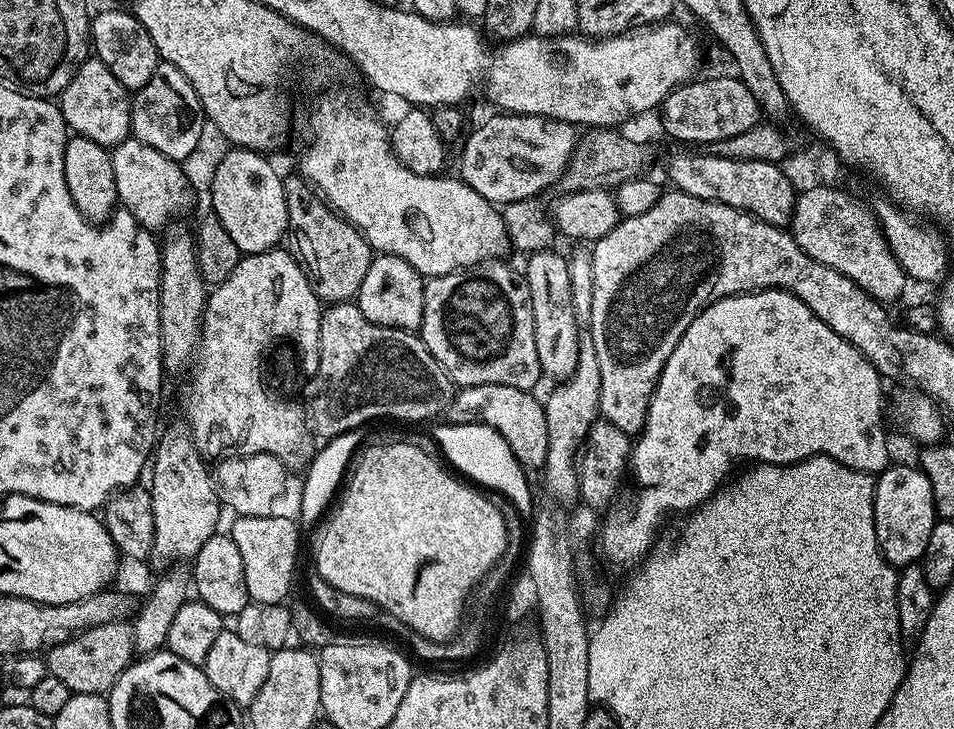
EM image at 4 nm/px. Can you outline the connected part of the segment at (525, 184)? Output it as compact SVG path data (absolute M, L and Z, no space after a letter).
M496 115L469 134L460 152L459 179L497 206L539 197L544 184L555 185L566 170L578 143L577 129L542 116Z

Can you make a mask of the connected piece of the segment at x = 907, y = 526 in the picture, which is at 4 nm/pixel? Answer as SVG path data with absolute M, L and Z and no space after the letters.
M896 464L884 469L875 477L874 534L884 556L884 561L899 570L908 564L924 559L926 541L930 530L934 530L938 519L934 506L934 494L930 491L930 480L918 466Z

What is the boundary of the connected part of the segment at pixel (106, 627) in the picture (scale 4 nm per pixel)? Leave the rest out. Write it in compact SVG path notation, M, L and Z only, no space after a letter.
M115 620L106 622L102 626L94 626L58 646L47 649L48 656L47 675L62 678L63 684L73 694L98 694L104 696L111 693L114 682L133 663L137 655L132 625L128 620Z

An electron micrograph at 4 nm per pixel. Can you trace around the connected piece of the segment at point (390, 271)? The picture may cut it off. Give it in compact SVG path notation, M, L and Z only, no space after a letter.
M376 254L370 262L370 270L366 270L366 278L362 278L360 293L354 302L364 317L378 326L416 332L422 322L425 283L425 277L416 272L410 262L397 256Z

